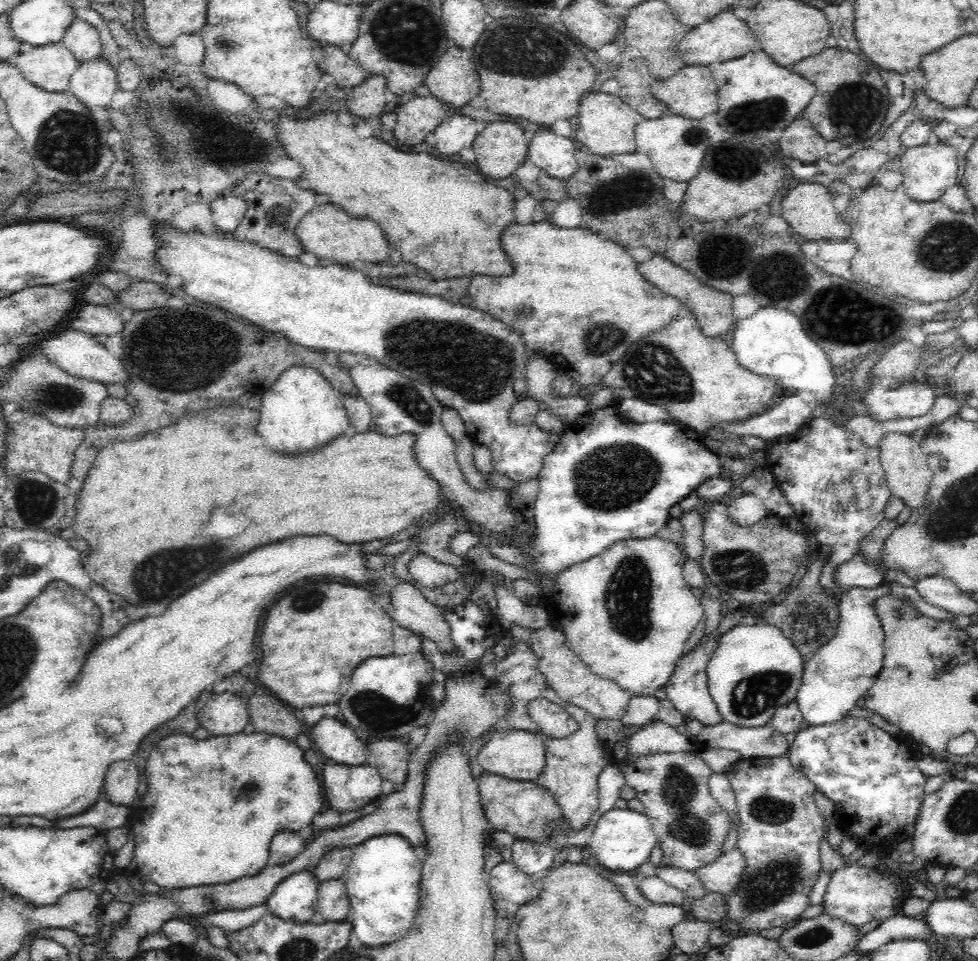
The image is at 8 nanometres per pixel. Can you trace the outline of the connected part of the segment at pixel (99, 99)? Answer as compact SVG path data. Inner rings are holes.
M103 56L84 61L72 73L69 90L88 108L112 108L112 96L116 92L117 72Z

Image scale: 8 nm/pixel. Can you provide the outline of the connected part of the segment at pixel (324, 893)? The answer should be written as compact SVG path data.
M327 880L317 890L317 911L330 922L344 922L349 913L349 898L343 880Z

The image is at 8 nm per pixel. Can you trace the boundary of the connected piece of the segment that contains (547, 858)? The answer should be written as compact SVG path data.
M515 840L511 848L511 862L520 867L527 875L550 870L556 852L546 843Z

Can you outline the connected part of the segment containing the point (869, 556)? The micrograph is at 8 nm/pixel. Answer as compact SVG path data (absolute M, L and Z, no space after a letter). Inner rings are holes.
M884 519L870 534L867 534L860 542L857 548L860 554L868 564L874 566L876 570L882 573L882 578L886 576L886 572L890 569L885 566L883 558L881 558L881 548L886 539L892 534L897 527L895 520Z

